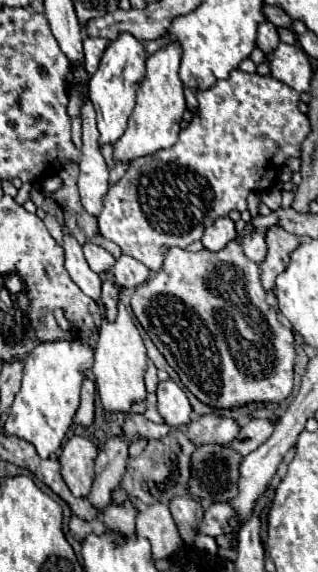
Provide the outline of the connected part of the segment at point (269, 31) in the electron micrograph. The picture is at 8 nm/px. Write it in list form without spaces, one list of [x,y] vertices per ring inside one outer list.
[[[267,21],[267,23],[263,23],[263,25],[259,25],[259,31],[257,31],[257,45],[259,45],[259,49],[263,51],[263,53],[271,53],[271,51],[275,51],[275,47],[279,45],[279,33],[277,33],[277,29]]]

